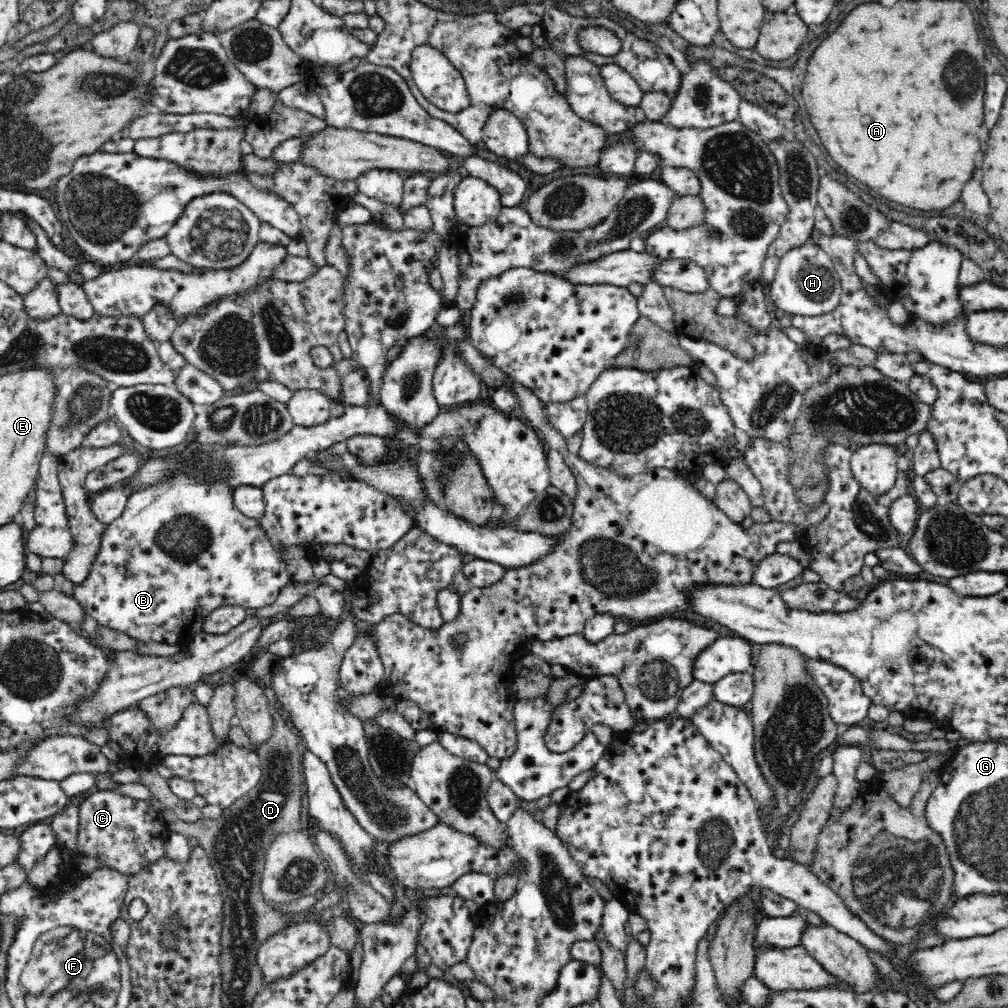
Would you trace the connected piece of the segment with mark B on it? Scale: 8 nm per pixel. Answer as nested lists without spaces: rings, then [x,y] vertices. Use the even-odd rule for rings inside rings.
[[[180,473],[175,477],[170,477],[167,482],[158,483],[153,487],[140,487],[129,495],[124,512],[106,526],[106,530],[103,531],[99,543],[99,552],[86,580],[74,585],[71,594],[80,604],[86,616],[93,618],[97,624],[120,631],[137,641],[178,645],[185,649],[190,646],[193,638],[198,633],[204,631],[204,621],[214,610],[226,606],[241,607],[246,610],[268,607],[274,604],[282,588],[289,583],[291,583],[291,577],[288,575],[286,564],[279,556],[279,552],[277,552],[272,541],[268,539],[263,526],[259,523],[259,520],[242,514],[234,506],[232,491],[222,483],[216,483],[216,481],[213,483],[204,481],[202,483],[202,481],[196,481],[196,479],[186,477],[184,473]]]

